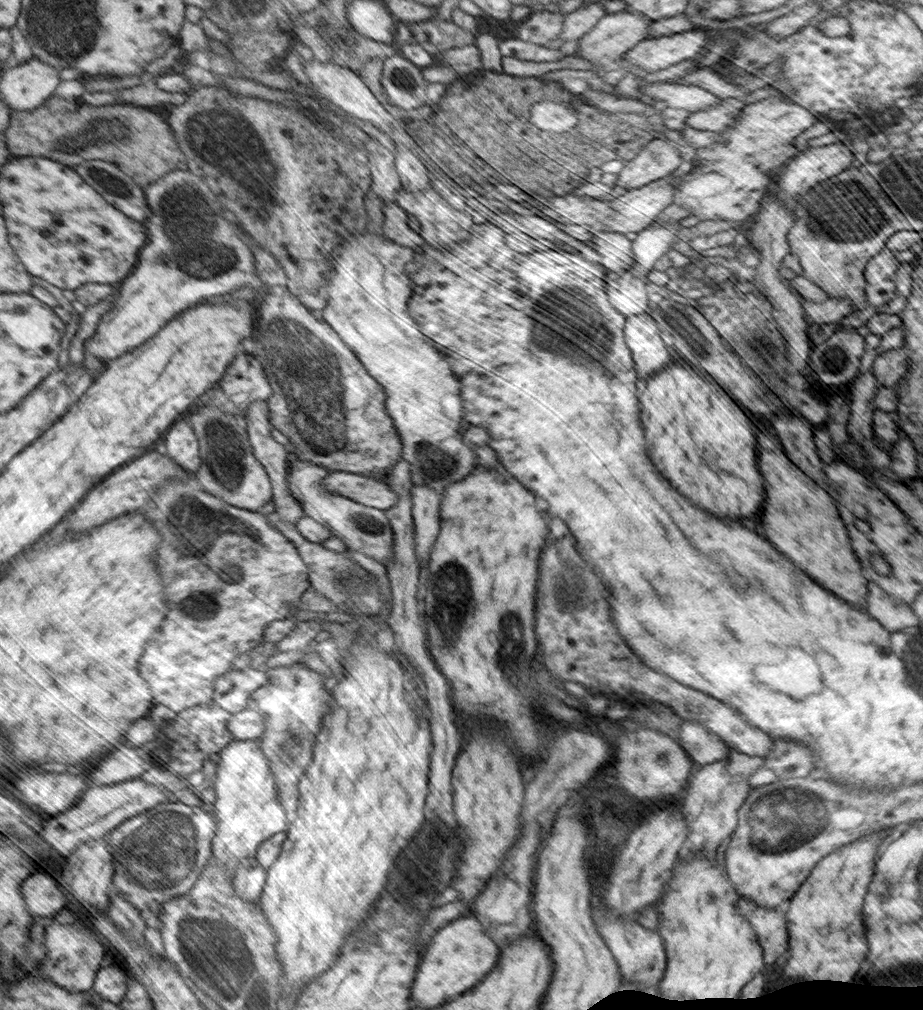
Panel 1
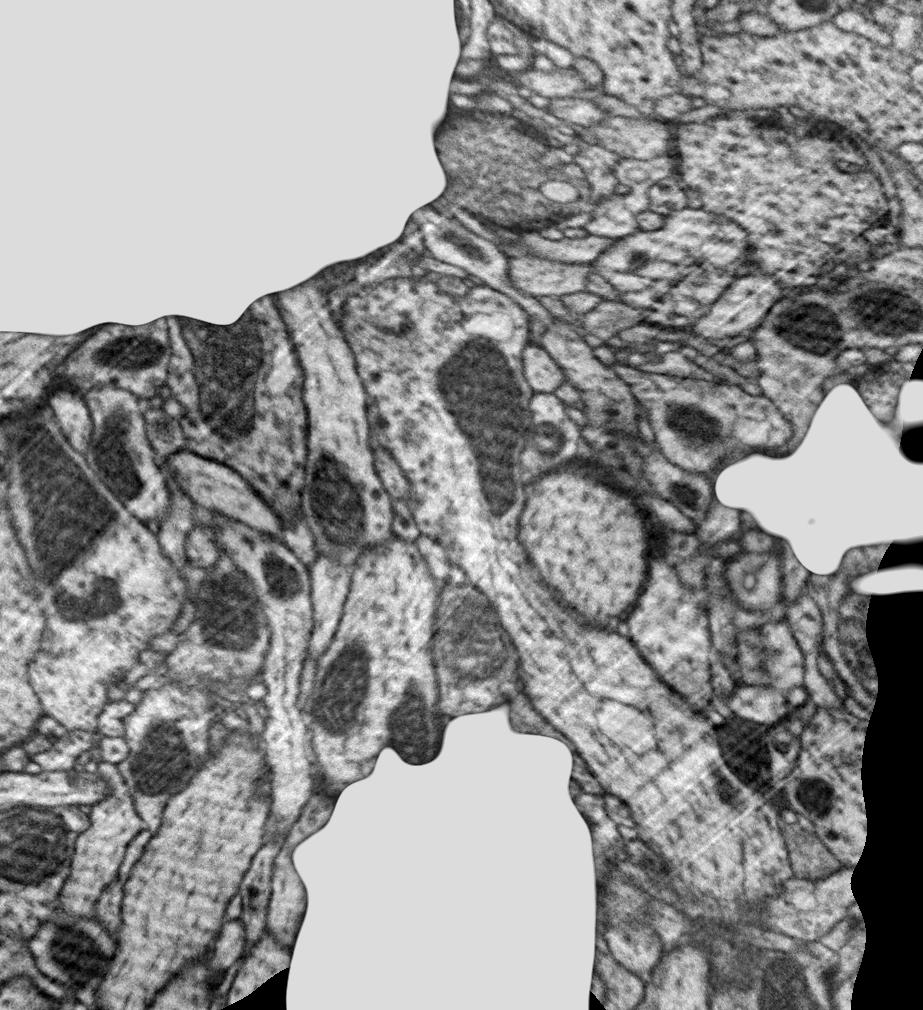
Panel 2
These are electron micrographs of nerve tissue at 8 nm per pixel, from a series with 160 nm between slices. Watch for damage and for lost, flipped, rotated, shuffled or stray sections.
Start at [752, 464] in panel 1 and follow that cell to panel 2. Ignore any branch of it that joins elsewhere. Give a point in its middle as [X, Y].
[590, 546]

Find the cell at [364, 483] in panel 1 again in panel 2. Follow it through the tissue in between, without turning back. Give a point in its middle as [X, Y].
[209, 485]

